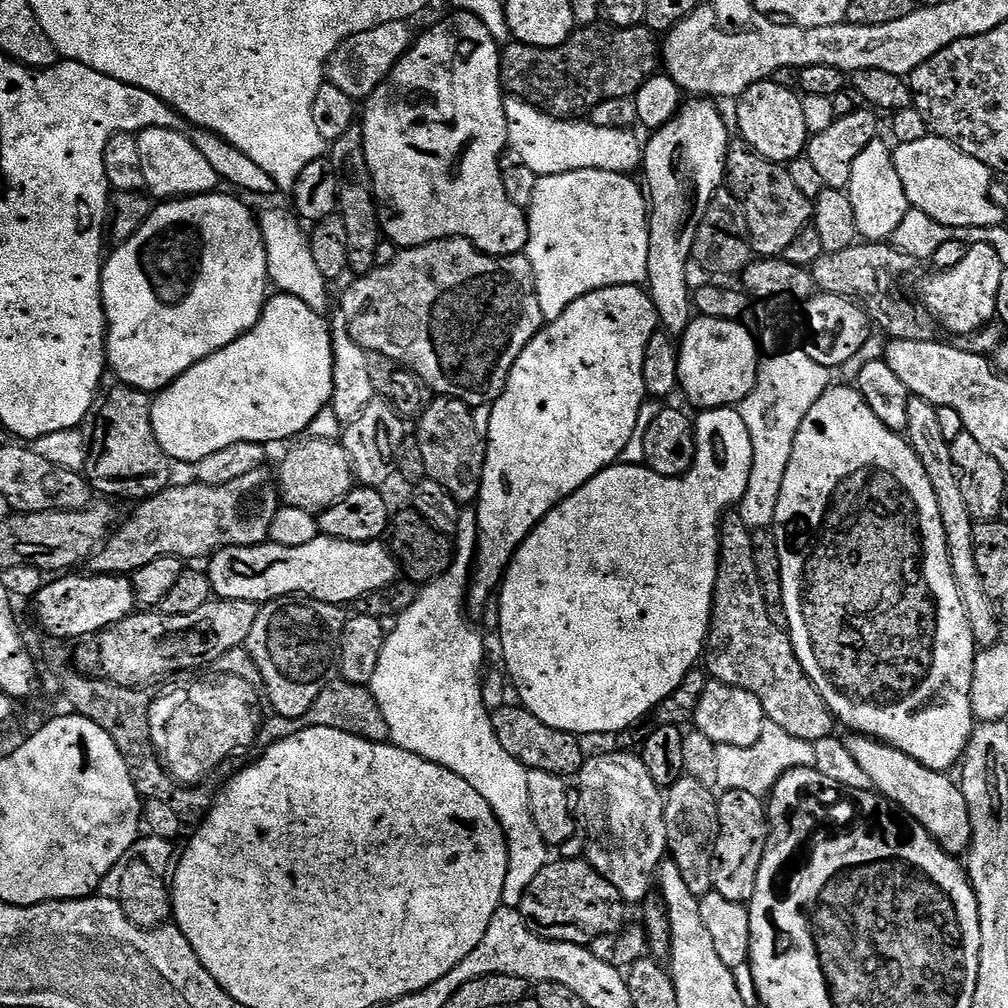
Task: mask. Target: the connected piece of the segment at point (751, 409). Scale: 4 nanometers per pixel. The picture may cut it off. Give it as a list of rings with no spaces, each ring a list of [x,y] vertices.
[[[796,346],[796,348],[790,349],[789,352],[775,352],[771,353],[773,356],[769,360],[767,357],[761,363],[760,373],[756,379],[754,390],[738,406],[738,410],[742,414],[742,422],[746,422],[746,430],[750,430],[750,442],[754,442],[754,466],[750,466],[750,486],[746,486],[746,494],[740,499],[738,511],[744,525],[753,530],[757,528],[771,529],[774,522],[774,514],[778,510],[778,498],[782,494],[782,478],[786,478],[786,466],[790,466],[790,450],[794,446],[794,438],[798,434],[798,426],[802,426],[802,418],[806,418],[806,414],[810,414],[810,406],[814,406],[814,402],[818,402],[818,398],[822,398],[822,394],[830,386],[830,380],[828,380],[828,376],[830,376],[829,368],[818,366],[818,362],[814,362],[814,358],[810,358],[810,354],[806,354],[803,347]]]

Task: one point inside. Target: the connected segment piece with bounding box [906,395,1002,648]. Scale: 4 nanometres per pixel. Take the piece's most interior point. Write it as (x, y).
(924, 433)

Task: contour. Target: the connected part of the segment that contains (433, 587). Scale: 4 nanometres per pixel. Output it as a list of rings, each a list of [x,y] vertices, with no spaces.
[[[464,510],[461,511],[454,533],[454,555],[450,566],[441,576],[423,585],[410,608],[395,617],[392,625],[396,625],[385,635],[382,658],[378,658],[378,670],[374,670],[370,687],[382,710],[382,718],[386,718],[388,740],[391,743],[458,774],[458,778],[466,778],[466,782],[470,782],[470,786],[474,786],[474,790],[478,790],[478,794],[490,802],[490,810],[494,810],[504,837],[508,840],[506,883],[502,886],[500,902],[505,908],[519,909],[530,882],[534,882],[534,878],[538,878],[540,871],[550,862],[550,845],[544,841],[542,834],[538,834],[538,826],[534,826],[534,814],[530,814],[530,794],[526,790],[529,769],[510,758],[506,750],[502,750],[502,742],[498,742],[494,734],[492,717],[482,702],[480,667],[484,664],[484,652],[488,659],[500,662],[503,661],[504,651],[499,629],[486,631],[482,638],[468,621],[466,597],[470,573],[474,568],[475,550],[476,513]]]

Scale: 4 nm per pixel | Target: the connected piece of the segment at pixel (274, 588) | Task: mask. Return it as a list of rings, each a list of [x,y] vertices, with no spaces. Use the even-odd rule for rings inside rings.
[[[321,535],[314,542],[306,542],[306,546],[293,548],[271,542],[252,548],[223,548],[212,553],[207,564],[208,580],[219,599],[253,602],[297,596],[348,606],[384,585],[391,585],[398,576],[396,562],[383,543],[355,544]]]

